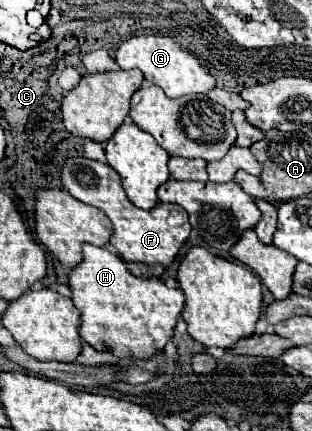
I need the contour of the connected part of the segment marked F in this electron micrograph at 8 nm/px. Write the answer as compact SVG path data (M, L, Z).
M68 158L62 168L62 184L76 200L100 208L112 220L114 234L110 238L110 244L126 262L170 266L190 236L188 214L182 210L182 206L160 202L154 210L136 208L128 200L118 172L108 164L90 158Z

